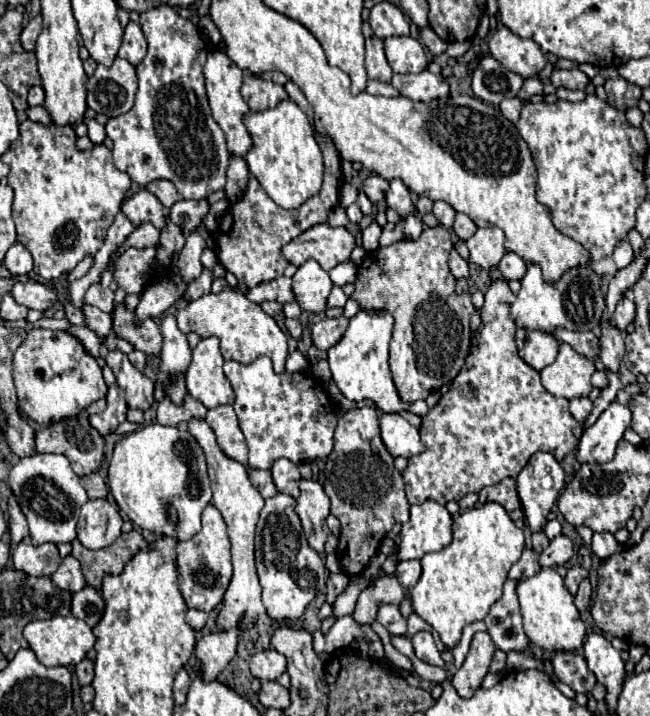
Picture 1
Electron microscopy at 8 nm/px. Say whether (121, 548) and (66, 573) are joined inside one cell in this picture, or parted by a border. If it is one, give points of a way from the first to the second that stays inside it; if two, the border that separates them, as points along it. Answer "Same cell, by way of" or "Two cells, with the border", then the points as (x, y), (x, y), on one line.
Two cells, with the border (70, 555), (73, 555), (80, 562), (83, 571), (83, 576), (85, 576), (85, 580), (87, 581), (88, 585)

